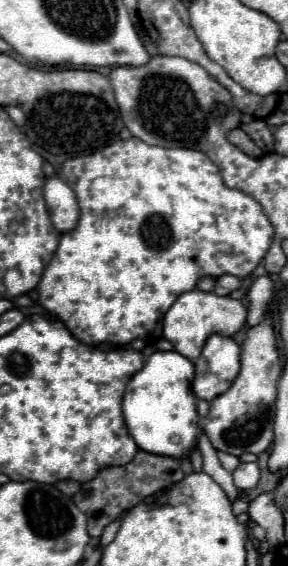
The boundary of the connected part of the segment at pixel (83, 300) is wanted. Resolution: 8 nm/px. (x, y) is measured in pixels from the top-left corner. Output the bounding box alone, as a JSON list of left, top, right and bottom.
[36,137,272,345]

